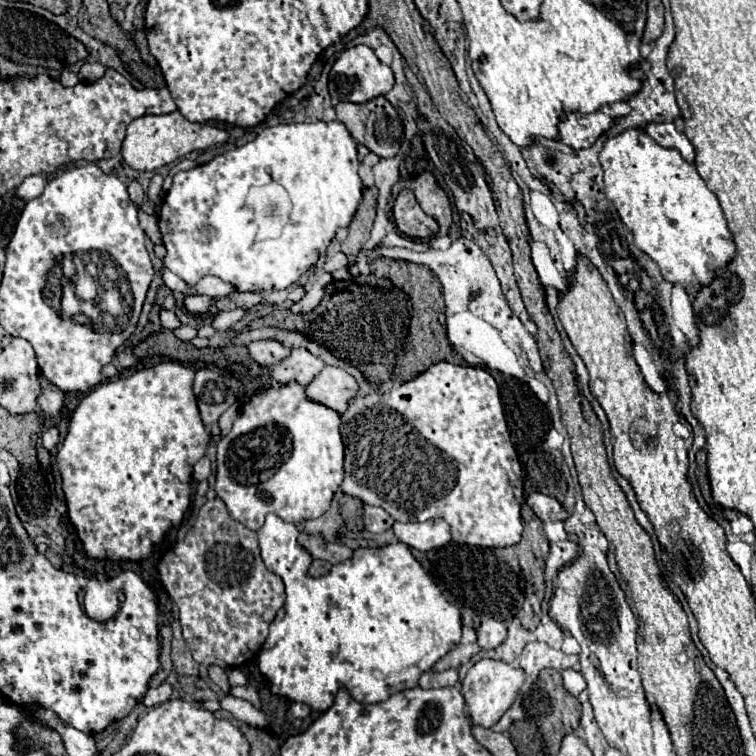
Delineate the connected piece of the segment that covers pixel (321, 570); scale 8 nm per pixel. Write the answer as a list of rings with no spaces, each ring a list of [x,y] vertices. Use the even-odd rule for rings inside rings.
[[[313,560],[309,566],[309,576],[325,576],[331,570],[331,564],[327,560]]]

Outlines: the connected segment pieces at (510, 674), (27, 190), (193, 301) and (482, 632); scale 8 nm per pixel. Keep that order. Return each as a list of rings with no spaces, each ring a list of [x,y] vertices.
[[[481,658],[477,664],[473,664],[463,678],[463,694],[465,694],[465,704],[471,716],[471,722],[483,728],[491,728],[499,722],[499,718],[509,710],[513,704],[519,688],[525,682],[525,672],[521,668],[513,668],[503,660],[491,660],[491,658]]]
[[[29,176],[29,178],[25,178],[25,180],[19,184],[19,188],[17,188],[17,196],[23,198],[25,202],[29,202],[29,200],[41,196],[43,188],[45,188],[45,180],[43,180],[43,176]]]
[[[185,296],[183,306],[193,316],[203,316],[209,312],[209,308],[215,304],[215,298],[211,296]]]
[[[487,618],[481,622],[477,630],[477,638],[483,650],[495,650],[507,638],[507,628],[499,620]]]

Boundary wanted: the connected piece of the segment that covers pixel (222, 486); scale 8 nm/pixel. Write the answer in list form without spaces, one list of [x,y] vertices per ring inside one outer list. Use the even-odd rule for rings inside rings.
[[[287,384],[255,394],[243,406],[243,412],[233,422],[231,432],[217,444],[217,496],[227,504],[231,516],[251,530],[261,528],[265,514],[269,512],[293,524],[323,516],[343,480],[343,440],[339,426],[339,414],[323,404],[309,402],[301,384]]]

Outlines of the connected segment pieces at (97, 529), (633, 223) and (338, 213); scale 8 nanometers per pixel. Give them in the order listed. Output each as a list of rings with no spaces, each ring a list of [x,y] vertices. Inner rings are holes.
[[[167,360],[167,362],[161,362],[157,366],[137,370],[133,376],[121,376],[115,380],[105,380],[105,382],[97,384],[97,388],[89,390],[85,394],[85,398],[79,402],[79,406],[75,408],[71,422],[69,422],[69,432],[63,440],[63,446],[57,452],[57,468],[59,468],[61,478],[63,478],[63,492],[65,492],[69,522],[73,524],[79,540],[83,542],[83,550],[89,558],[97,558],[97,560],[103,560],[103,558],[107,558],[107,560],[145,560],[151,556],[153,548],[163,540],[163,536],[173,526],[181,524],[181,520],[183,520],[183,516],[191,504],[193,466],[201,456],[205,456],[205,450],[209,444],[209,432],[203,426],[199,410],[197,410],[197,402],[193,400],[193,388],[191,388],[193,376],[195,376],[195,370],[187,368],[181,362]]]
[[[629,128],[603,144],[599,162],[605,170],[605,194],[615,204],[621,220],[635,236],[635,244],[649,254],[669,282],[679,282],[685,288],[701,288],[713,280],[713,270],[725,266],[735,254],[735,242],[723,218],[717,196],[705,186],[693,164],[685,162],[675,148],[659,146],[641,128]]]
[[[303,122],[303,124],[277,124],[271,128],[265,128],[253,142],[247,142],[245,146],[239,146],[231,152],[225,152],[217,158],[213,158],[207,164],[195,166],[191,170],[179,172],[173,176],[173,184],[169,192],[165,194],[161,208],[159,208],[159,230],[163,234],[163,246],[167,248],[167,254],[163,258],[163,264],[175,272],[187,286],[195,286],[203,276],[215,274],[223,282],[229,282],[235,286],[237,292],[261,292],[261,290],[283,290],[295,284],[327,250],[329,242],[335,238],[335,232],[339,228],[345,228],[351,224],[353,214],[357,212],[357,206],[363,196],[363,182],[357,174],[359,160],[357,160],[357,144],[347,132],[347,128],[341,122]]]

